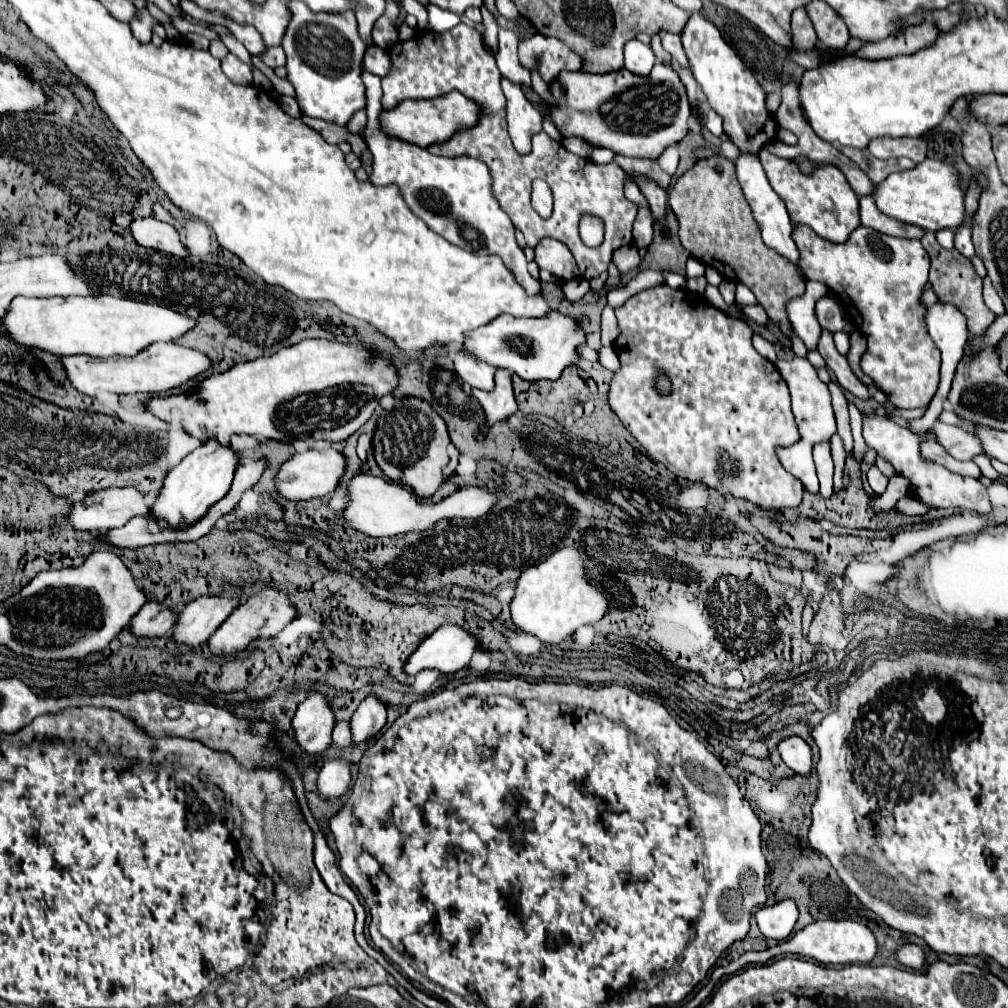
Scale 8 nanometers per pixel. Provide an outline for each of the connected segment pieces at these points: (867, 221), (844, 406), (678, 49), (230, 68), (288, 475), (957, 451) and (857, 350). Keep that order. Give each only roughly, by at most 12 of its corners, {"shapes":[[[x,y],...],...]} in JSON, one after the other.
{"shapes":[[[872,195],[860,197],[860,219],[892,237],[920,239],[920,227],[884,215]],[[830,381],[832,407],[838,433],[848,453],[852,453],[852,433],[848,403],[838,383]],[[666,31],[659,36],[664,49],[682,67],[689,67],[680,36]],[[236,55],[222,59],[222,71],[236,85],[252,85],[250,67]],[[332,447],[294,453],[276,475],[292,501],[338,489],[346,457]],[[956,425],[932,431],[952,457],[968,461],[982,453],[980,441]],[[855,331],[850,335],[848,363],[856,377],[869,389],[874,382],[860,368],[866,351],[866,337]]]}

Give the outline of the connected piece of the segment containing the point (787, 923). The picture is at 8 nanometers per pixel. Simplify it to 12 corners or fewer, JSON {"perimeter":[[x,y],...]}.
{"perimeter":[[784,899],[756,913],[758,927],[768,939],[788,939],[798,909]]}

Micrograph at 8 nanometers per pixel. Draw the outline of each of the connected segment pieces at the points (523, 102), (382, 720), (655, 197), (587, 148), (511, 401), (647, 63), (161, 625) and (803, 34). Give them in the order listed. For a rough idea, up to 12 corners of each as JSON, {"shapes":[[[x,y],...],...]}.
{"shapes":[[[502,77],[508,133],[518,153],[530,153],[530,137],[542,115],[520,85]],[[368,695],[350,719],[352,741],[386,725],[386,705]],[[634,177],[650,203],[654,221],[666,215],[666,191],[648,179]],[[564,137],[564,145],[578,157],[590,157],[594,147],[580,137]],[[496,369],[492,391],[472,389],[486,411],[486,427],[516,413],[512,373]],[[632,39],[624,47],[624,65],[636,75],[654,67],[650,45]],[[146,603],[132,619],[134,635],[162,637],[176,625],[178,609]],[[806,9],[792,13],[796,49],[808,51],[818,43]]]}

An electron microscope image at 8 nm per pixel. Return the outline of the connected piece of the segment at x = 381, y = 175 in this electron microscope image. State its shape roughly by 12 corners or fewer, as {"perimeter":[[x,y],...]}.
{"perimeter":[[365,70],[370,181],[398,185],[432,231],[500,255],[540,293],[480,159],[436,157],[380,131],[381,78]]}

